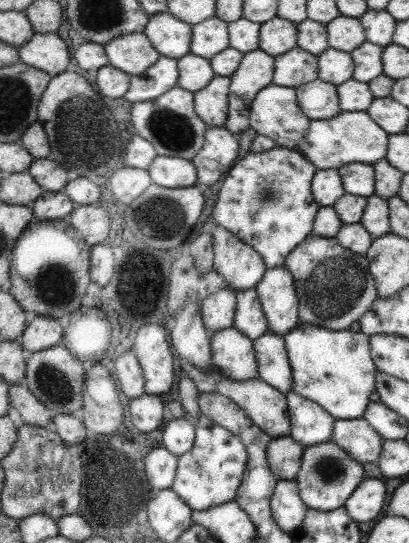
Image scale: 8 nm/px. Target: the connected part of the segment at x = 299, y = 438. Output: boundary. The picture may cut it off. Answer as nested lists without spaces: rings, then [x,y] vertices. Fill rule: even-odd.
[[[292,391],[285,394],[290,420],[288,436],[303,448],[331,442],[335,419],[318,404]]]

